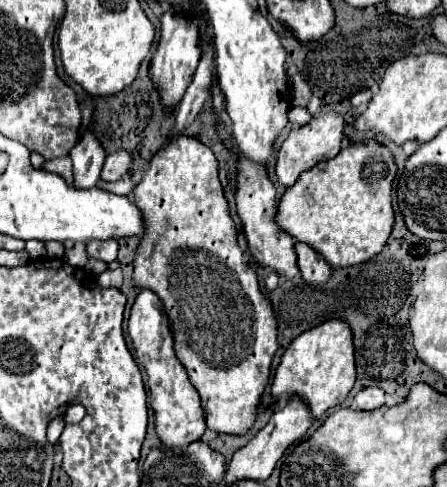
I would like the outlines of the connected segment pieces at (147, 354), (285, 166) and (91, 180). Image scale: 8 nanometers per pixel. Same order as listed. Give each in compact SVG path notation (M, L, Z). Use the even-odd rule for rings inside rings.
M142 290L130 310L128 318L128 334L132 338L136 358L144 366L148 374L148 390L150 390L150 406L154 410L154 426L156 434L166 448L188 448L192 442L200 440L206 430L204 410L200 406L200 396L188 380L188 374L180 360L174 354L174 340L168 324L168 316L162 310L160 298L150 292Z
M326 112L314 116L308 124L300 126L298 130L290 130L290 134L286 136L286 140L278 150L278 162L276 162L278 182L282 186L292 186L304 170L310 170L318 162L334 158L342 146L342 130L344 130L344 118L338 112Z
M88 126L84 130L84 136L72 148L70 158L74 162L74 186L76 188L94 188L100 178L100 170L102 170L102 164L106 158L104 148L94 134L94 126Z

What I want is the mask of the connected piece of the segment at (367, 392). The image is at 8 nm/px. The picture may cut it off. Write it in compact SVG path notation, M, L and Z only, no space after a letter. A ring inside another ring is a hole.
M364 388L354 396L354 408L374 410L384 406L384 392L380 388Z

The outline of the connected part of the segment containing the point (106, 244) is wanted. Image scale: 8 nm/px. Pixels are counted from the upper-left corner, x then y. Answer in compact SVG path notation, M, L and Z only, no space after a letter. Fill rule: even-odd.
M90 240L86 244L86 252L92 258L104 260L104 262L114 262L118 254L118 242L116 240Z

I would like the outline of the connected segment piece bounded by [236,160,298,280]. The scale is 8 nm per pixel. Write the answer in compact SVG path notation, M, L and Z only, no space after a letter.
M240 160L240 188L236 192L236 206L238 206L238 216L244 224L244 236L248 232L248 238L246 238L248 248L256 258L256 262L262 268L270 268L282 274L286 280L292 280L292 276L298 274L294 240L274 224L276 188L268 180L266 168L256 168L256 164L248 164L248 160Z

